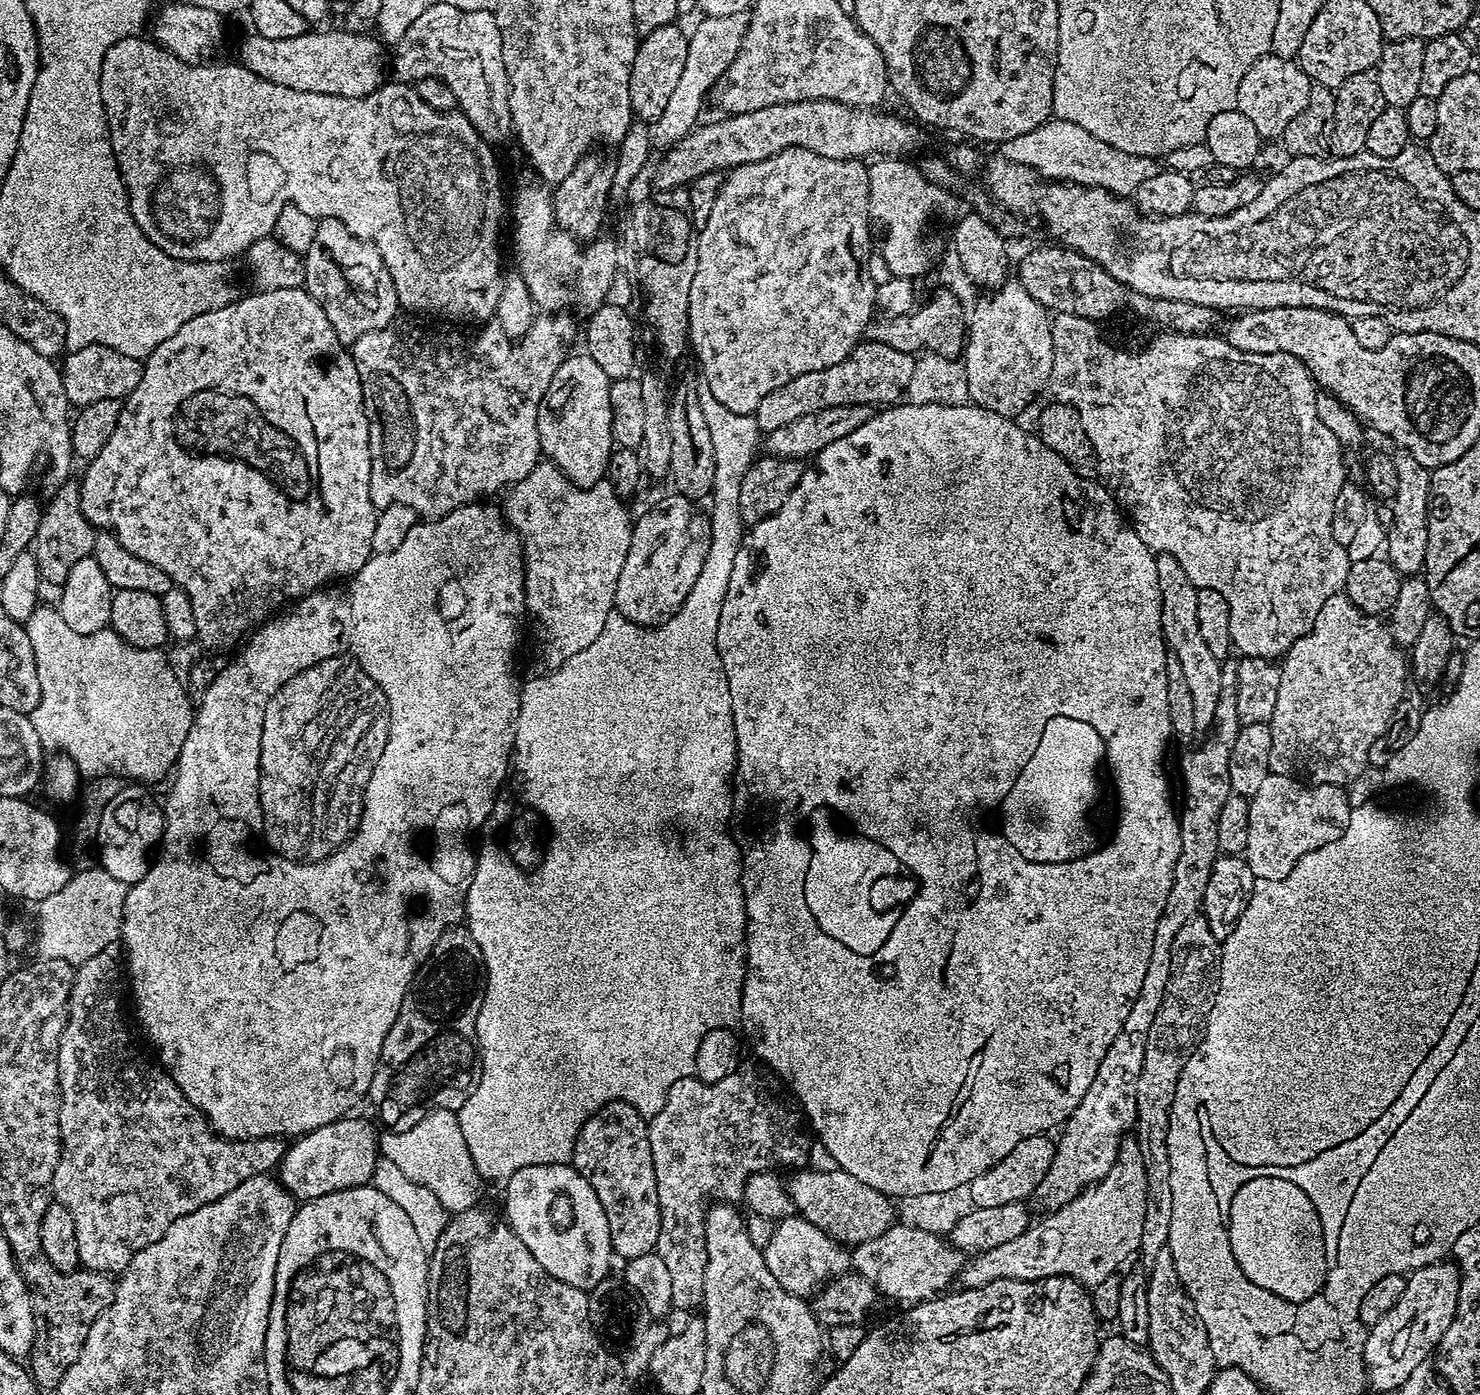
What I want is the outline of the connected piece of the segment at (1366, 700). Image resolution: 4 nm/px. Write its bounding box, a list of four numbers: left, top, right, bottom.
[1270,594,1409,786]

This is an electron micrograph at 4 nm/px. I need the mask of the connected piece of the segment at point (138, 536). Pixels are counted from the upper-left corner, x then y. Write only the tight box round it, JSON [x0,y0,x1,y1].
[80,288,378,648]

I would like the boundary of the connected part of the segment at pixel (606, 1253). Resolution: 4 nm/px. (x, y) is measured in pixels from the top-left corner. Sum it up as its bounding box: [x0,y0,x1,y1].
[503,1162,614,1290]

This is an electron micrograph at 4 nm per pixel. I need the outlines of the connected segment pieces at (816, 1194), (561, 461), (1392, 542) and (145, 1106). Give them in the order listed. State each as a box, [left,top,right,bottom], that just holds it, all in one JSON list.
[[786,1170,897,1246],[538,352,614,488],[1386,451,1432,577],[50,950,282,1274]]

